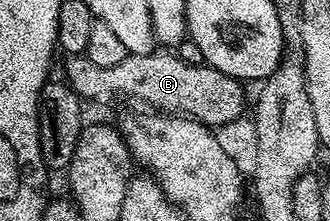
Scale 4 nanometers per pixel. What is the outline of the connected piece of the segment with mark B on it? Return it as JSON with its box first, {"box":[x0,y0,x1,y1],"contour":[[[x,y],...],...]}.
{"box":[63,53,246,128],"contour":[[[161,53],[165,54],[128,54],[112,68],[99,68],[99,64],[91,64],[91,60],[84,56],[69,56],[64,59],[63,78],[86,103],[130,98],[133,102],[142,102],[145,105],[142,107],[150,111],[196,118],[210,128],[221,127],[242,117],[246,87],[238,79],[204,64],[188,66],[183,59],[173,55],[176,53]]]}

